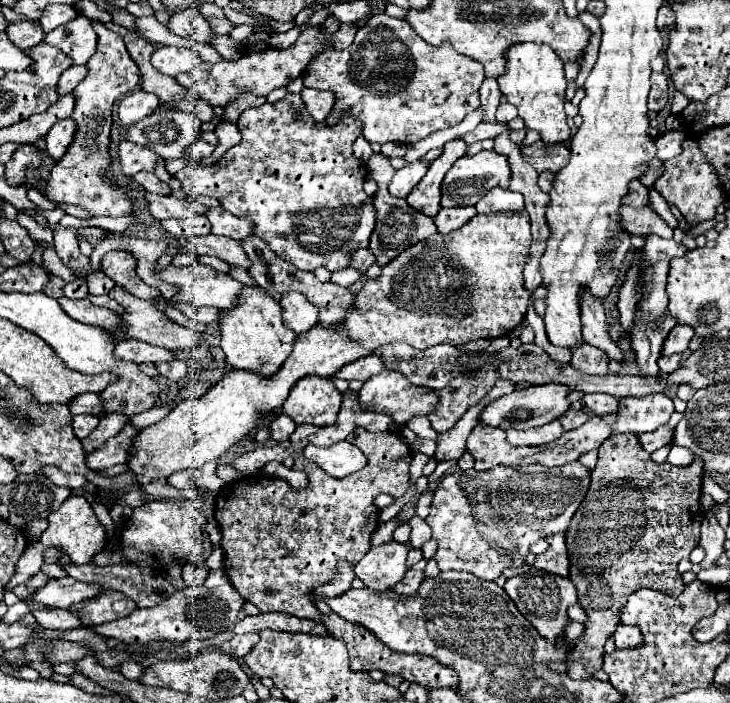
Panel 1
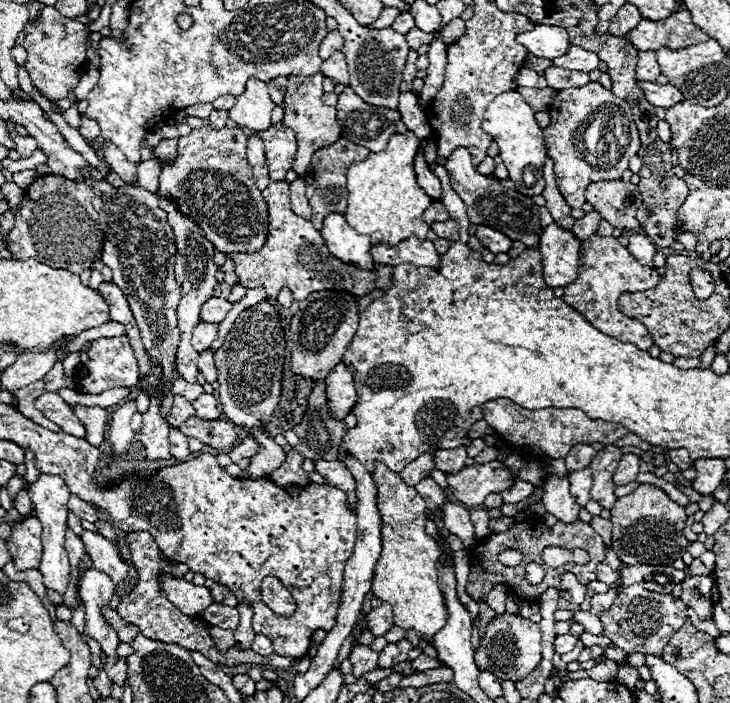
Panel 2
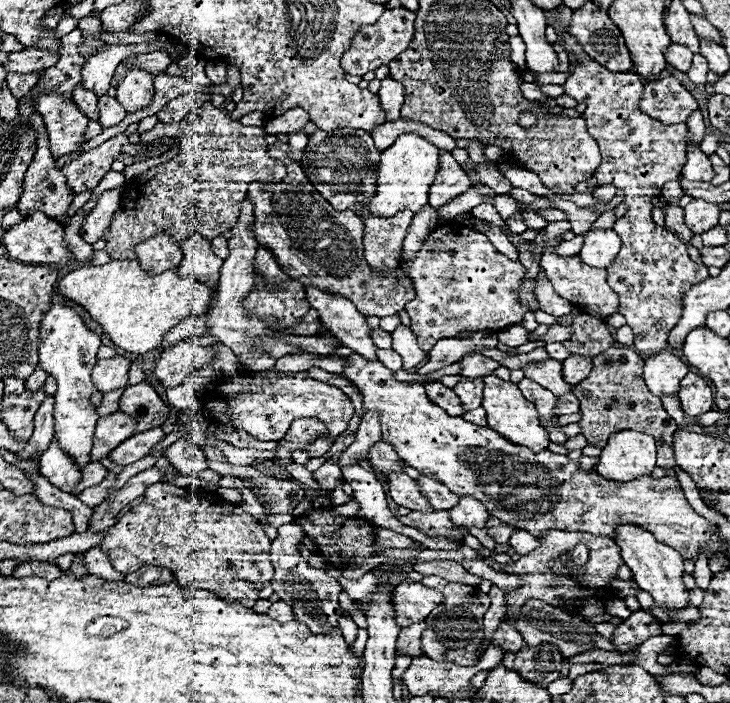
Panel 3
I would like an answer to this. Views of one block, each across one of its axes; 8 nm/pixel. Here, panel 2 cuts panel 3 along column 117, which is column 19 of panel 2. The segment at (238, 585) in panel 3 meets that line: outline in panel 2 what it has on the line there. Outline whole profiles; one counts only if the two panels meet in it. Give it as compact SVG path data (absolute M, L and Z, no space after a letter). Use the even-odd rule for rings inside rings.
M36 516L28 518L26 522L14 522L14 532L12 538L6 542L6 546L18 570L38 568L42 560L40 534L42 534L42 526Z

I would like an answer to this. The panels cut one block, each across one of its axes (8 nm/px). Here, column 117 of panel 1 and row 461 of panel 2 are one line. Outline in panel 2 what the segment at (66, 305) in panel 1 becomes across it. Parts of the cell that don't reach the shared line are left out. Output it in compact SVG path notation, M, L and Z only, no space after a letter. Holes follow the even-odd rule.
M336 460L336 462L314 462L316 472L332 486L344 490L348 494L348 508L356 512L356 482L352 472L346 468L344 462Z

